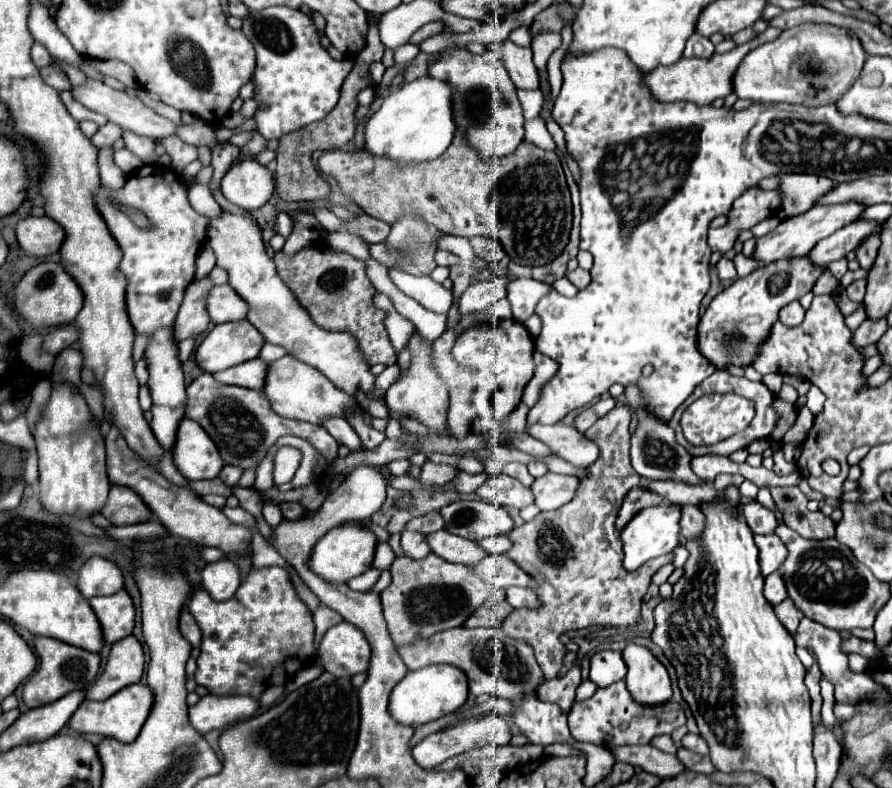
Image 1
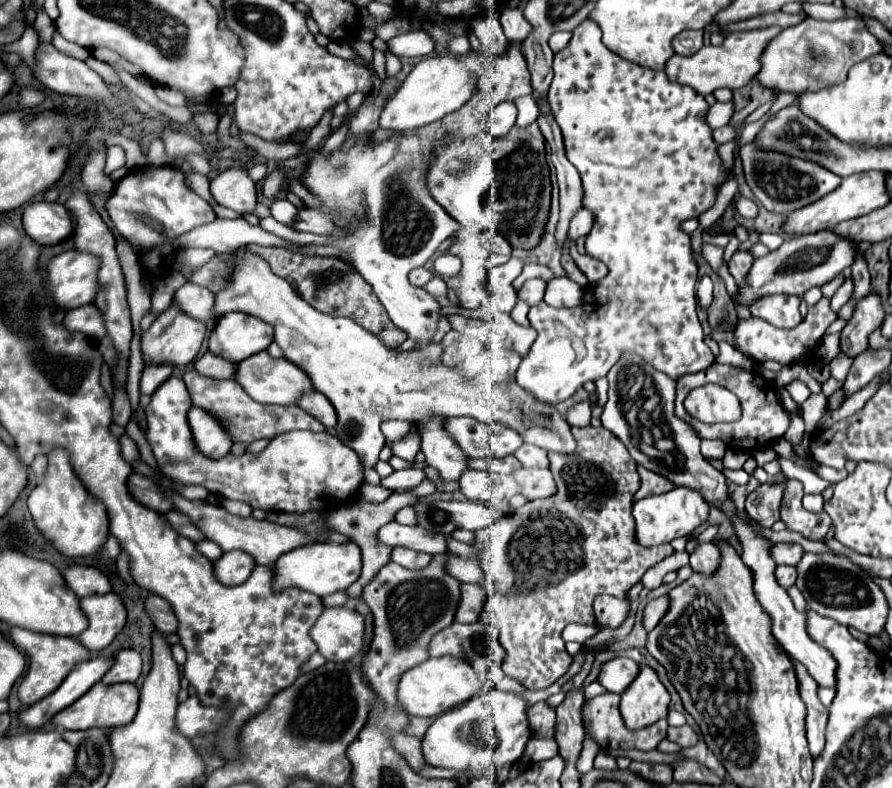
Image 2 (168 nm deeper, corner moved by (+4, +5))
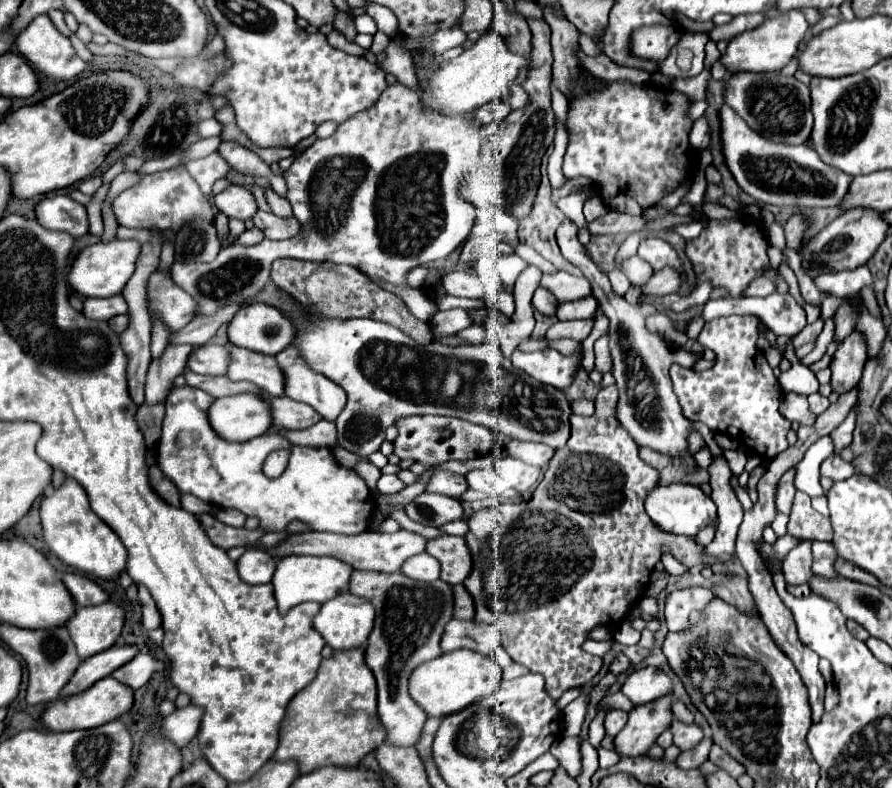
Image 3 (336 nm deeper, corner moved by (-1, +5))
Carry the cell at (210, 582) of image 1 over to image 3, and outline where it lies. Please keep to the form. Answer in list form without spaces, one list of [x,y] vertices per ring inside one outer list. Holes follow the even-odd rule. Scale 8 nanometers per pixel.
[[[248,548],[240,558],[238,558],[238,576],[246,584],[266,584],[270,582],[276,566],[276,558],[270,554],[258,550],[258,548]]]

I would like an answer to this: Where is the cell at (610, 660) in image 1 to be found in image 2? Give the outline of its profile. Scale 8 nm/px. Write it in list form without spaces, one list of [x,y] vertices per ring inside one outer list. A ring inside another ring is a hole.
[[[615,658],[611,662],[607,662],[601,670],[599,682],[609,690],[609,692],[617,692],[623,694],[625,688],[631,686],[633,678],[637,678],[637,670],[639,664],[635,660],[629,658]]]

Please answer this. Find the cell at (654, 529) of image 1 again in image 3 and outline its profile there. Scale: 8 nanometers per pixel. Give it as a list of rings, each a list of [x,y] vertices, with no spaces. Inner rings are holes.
[[[670,484],[670,486],[654,488],[646,496],[646,514],[660,530],[670,534],[682,534],[682,536],[696,536],[702,528],[706,528],[716,520],[712,498],[702,494],[700,486],[694,484]]]

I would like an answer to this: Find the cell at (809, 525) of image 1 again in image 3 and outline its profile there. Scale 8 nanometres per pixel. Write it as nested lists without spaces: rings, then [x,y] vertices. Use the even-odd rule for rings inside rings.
[[[796,492],[794,496],[790,522],[788,522],[788,534],[796,538],[806,538],[806,540],[830,542],[832,538],[830,520],[810,506],[810,496],[806,496],[804,492]]]

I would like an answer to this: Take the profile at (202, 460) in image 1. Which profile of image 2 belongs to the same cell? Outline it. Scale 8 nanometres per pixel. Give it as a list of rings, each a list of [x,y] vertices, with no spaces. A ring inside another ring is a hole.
[[[191,408],[189,424],[199,452],[203,452],[209,458],[223,458],[223,454],[229,454],[233,440],[225,434],[225,430],[221,430],[217,418],[205,414],[205,410],[201,408]]]

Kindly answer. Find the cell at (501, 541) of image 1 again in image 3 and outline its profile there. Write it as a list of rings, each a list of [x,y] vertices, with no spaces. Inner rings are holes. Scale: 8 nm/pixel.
[[[458,520],[458,522],[450,522],[450,524],[446,524],[446,526],[440,526],[440,530],[444,530],[446,534],[466,536],[466,534],[468,534],[468,524],[466,524],[466,520]]]

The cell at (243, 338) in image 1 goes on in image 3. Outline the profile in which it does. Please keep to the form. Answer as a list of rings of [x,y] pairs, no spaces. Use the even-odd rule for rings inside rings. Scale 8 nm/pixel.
[[[252,302],[244,304],[228,324],[228,340],[234,346],[274,356],[290,346],[294,326],[278,308]]]

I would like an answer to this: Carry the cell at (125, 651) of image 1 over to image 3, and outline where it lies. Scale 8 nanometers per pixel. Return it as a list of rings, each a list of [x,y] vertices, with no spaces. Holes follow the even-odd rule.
[[[138,654],[134,660],[120,666],[118,670],[114,670],[112,676],[118,682],[136,690],[136,688],[144,686],[150,680],[152,672],[156,672],[156,670],[158,670],[158,662],[150,654]]]

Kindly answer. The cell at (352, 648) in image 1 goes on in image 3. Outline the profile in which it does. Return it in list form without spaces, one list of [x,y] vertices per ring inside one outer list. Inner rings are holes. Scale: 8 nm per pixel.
[[[350,592],[322,604],[314,628],[332,650],[364,648],[374,628],[374,606]]]

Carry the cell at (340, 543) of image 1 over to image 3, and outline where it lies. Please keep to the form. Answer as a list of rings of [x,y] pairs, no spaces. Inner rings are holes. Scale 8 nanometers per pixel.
[[[286,556],[280,558],[276,564],[276,572],[272,578],[274,584],[274,596],[278,600],[278,610],[284,614],[296,604],[302,602],[318,602],[324,604],[330,598],[336,598],[338,594],[348,592],[352,566],[346,566],[346,562],[330,556]]]

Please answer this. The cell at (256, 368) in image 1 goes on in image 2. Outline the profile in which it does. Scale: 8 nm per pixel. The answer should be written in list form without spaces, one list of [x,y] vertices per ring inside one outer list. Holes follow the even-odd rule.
[[[205,352],[199,360],[195,360],[195,370],[209,378],[233,378],[235,376],[235,364],[213,352]]]

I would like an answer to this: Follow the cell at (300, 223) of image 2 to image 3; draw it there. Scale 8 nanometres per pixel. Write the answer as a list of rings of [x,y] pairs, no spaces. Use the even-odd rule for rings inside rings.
[[[262,210],[256,212],[254,224],[260,230],[264,230],[264,236],[270,240],[286,240],[286,238],[292,238],[300,232],[300,222],[294,216],[280,218],[272,212],[262,212]]]

